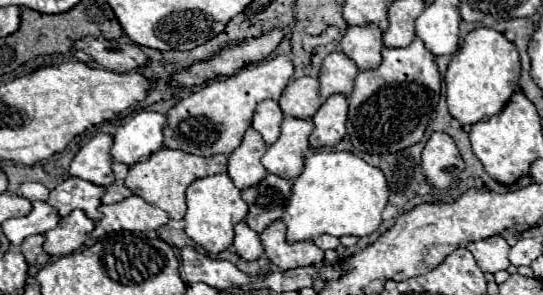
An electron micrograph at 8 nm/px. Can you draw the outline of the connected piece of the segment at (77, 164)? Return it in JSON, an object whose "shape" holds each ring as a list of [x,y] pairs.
{"shape":[[[97,134],[91,138],[79,154],[71,162],[71,176],[89,180],[93,184],[101,186],[111,186],[115,180],[113,174],[113,158],[111,158],[111,146],[113,146],[113,136],[111,134]]]}

